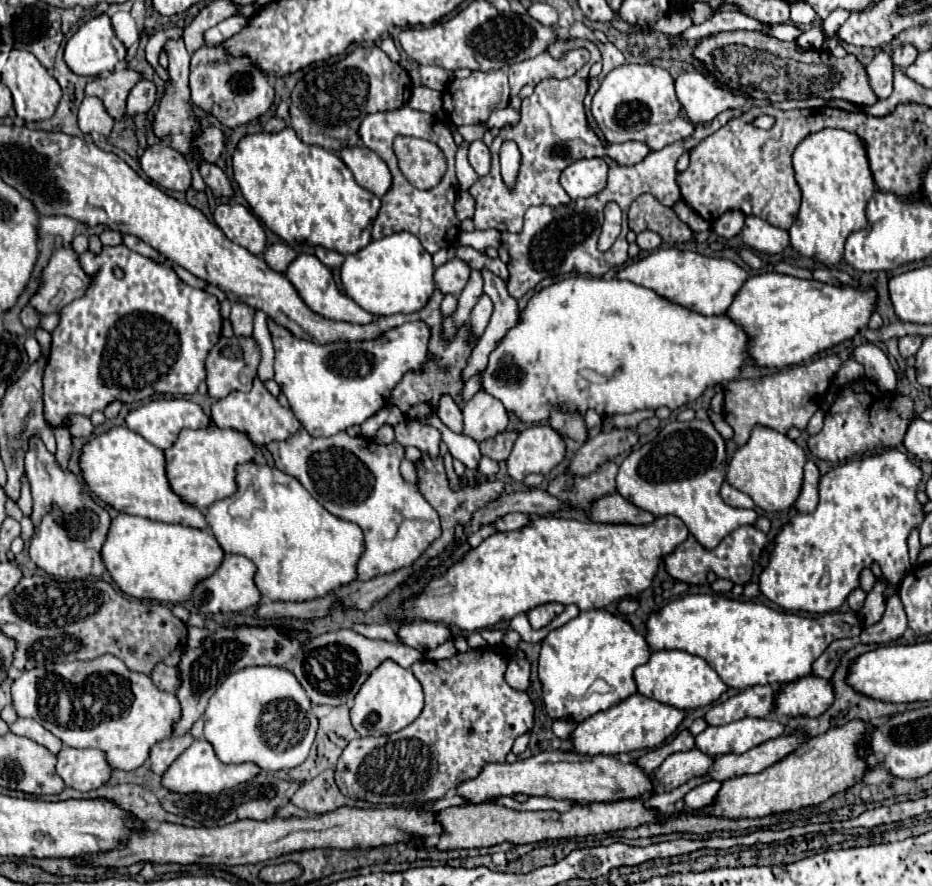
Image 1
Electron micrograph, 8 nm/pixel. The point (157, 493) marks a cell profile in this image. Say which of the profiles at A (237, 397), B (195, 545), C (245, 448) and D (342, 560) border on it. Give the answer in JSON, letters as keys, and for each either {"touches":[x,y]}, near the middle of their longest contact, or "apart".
{"A":"apart","B":{"touches":[163,521]},"C":{"touches":[171,487]},"D":{"touches":[204,519]}}

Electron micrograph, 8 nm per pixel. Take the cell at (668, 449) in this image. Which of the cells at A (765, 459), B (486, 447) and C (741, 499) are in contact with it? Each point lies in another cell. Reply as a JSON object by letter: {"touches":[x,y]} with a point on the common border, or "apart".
{"A":{"touches":[725,472]},"B":"apart","C":{"touches":[728,503]}}

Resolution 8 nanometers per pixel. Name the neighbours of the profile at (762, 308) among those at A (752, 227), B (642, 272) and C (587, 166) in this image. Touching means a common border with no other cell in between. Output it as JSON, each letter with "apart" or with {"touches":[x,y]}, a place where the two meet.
{"A":"apart","B":{"touches":[735,294]},"C":"apart"}

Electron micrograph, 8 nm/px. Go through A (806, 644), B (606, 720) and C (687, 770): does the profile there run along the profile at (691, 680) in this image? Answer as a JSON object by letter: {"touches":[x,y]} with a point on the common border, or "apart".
{"A":{"touches":[696,656]},"B":{"touches":[661,702]},"C":"apart"}

